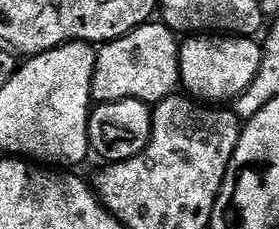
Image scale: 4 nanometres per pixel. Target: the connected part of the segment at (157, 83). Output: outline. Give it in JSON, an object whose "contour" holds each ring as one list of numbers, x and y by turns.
{"contour":[[149,22,135,28,117,40,99,45,97,66,93,72,92,99,96,104,113,104,119,100,140,100,149,106,161,104,166,97,173,95,181,87,180,83,180,46,177,33,167,28,163,22]]}

